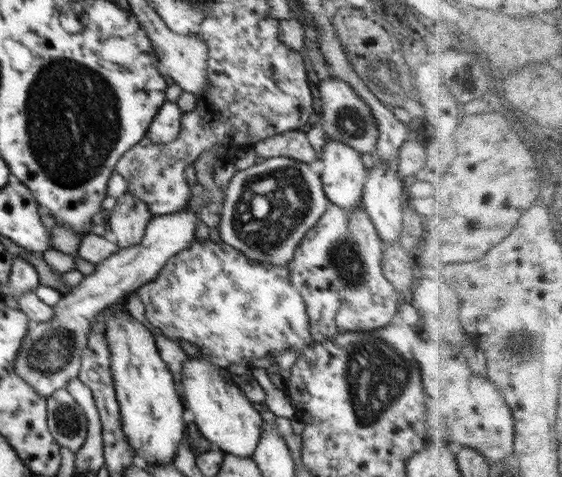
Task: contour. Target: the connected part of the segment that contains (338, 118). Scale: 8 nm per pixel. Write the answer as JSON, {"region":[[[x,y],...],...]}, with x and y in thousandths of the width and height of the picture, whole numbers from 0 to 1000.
{"region":[[[591,164],[573,170],[568,174],[568,189],[575,214],[571,258],[584,285],[582,291],[605,294],[637,321],[651,329],[662,327],[674,283],[662,226],[651,220],[642,203],[637,203],[633,189],[628,189],[621,174],[610,172],[607,166]]]}

